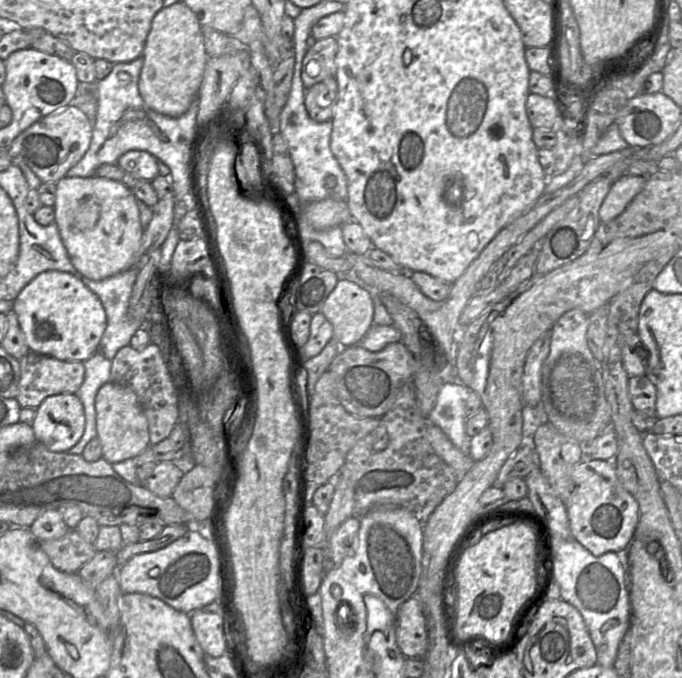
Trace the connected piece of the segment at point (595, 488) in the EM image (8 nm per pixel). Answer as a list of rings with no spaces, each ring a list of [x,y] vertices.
[[[584,459],[571,472],[572,490],[565,502],[571,537],[593,556],[624,552],[631,543],[640,518],[639,504],[619,481],[612,460]]]

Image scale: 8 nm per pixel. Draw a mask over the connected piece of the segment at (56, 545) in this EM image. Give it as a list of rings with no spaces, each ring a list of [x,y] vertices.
[[[70,529],[59,539],[39,542],[53,566],[66,573],[77,573],[97,552],[94,545],[86,542],[76,529]]]

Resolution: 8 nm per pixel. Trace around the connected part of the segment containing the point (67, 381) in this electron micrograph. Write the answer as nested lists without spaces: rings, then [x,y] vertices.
[[[29,351],[19,360],[20,381],[16,400],[21,407],[36,409],[51,395],[76,393],[84,381],[85,366],[81,361],[61,361],[51,356]]]

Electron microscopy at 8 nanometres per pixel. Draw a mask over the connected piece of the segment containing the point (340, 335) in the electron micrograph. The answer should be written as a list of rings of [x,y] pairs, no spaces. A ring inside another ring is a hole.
[[[347,279],[338,280],[321,313],[332,324],[333,338],[342,348],[359,344],[374,325],[371,294]]]

